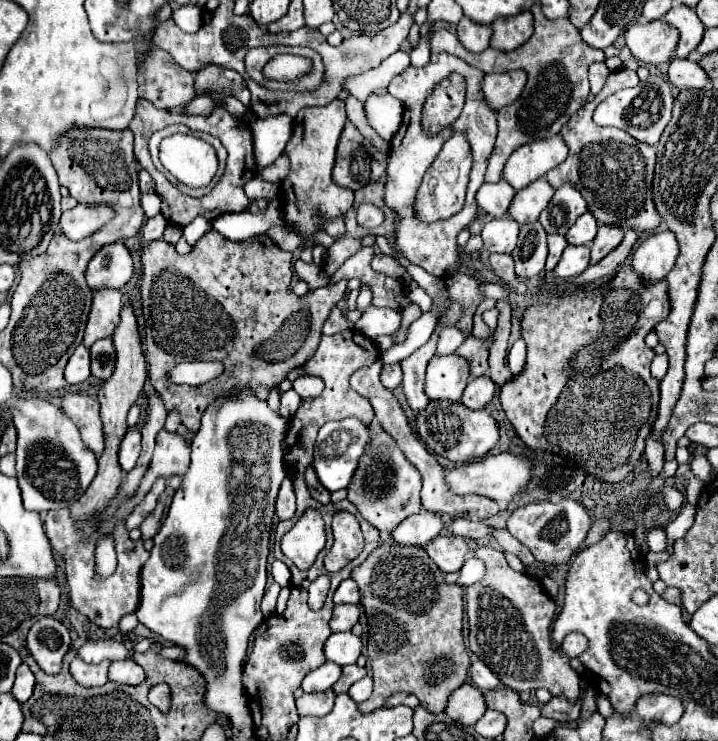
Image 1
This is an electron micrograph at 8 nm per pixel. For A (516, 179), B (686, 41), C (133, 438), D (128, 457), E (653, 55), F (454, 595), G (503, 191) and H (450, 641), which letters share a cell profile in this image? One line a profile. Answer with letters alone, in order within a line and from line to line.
A
B
C D
E
F H
G

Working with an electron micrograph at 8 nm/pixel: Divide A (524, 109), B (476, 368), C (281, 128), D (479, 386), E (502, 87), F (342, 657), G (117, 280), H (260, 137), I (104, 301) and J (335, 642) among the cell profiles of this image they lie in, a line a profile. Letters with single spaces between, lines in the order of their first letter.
A
B
C H
D
E
F J
G
I

